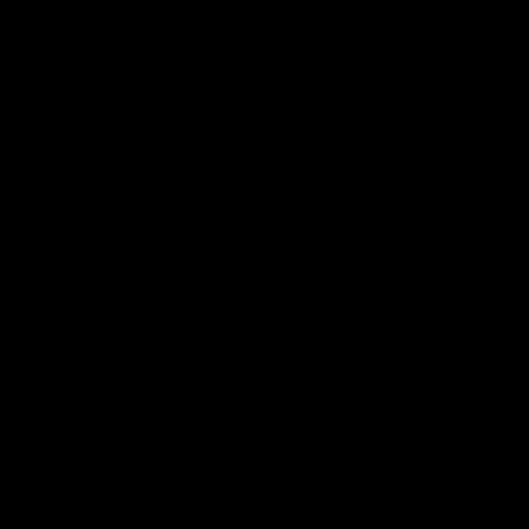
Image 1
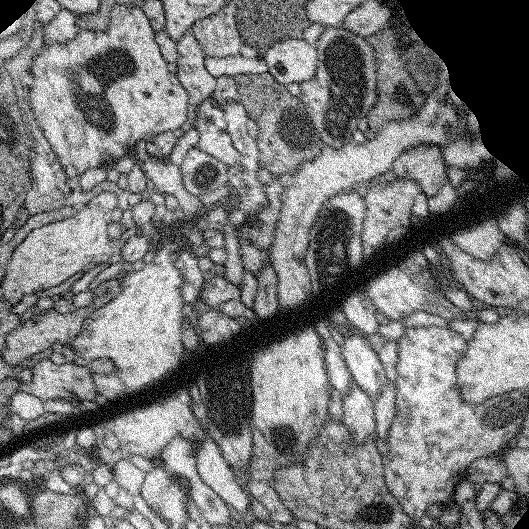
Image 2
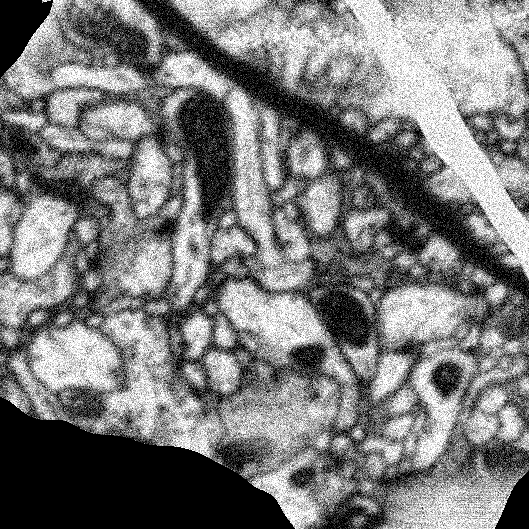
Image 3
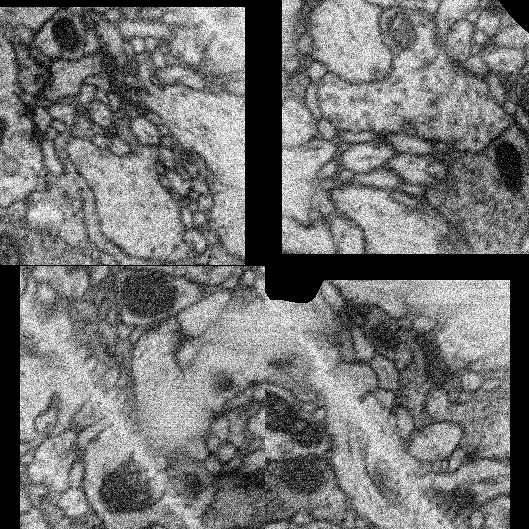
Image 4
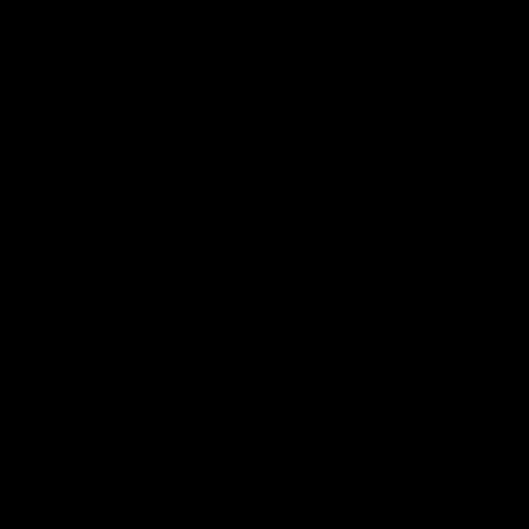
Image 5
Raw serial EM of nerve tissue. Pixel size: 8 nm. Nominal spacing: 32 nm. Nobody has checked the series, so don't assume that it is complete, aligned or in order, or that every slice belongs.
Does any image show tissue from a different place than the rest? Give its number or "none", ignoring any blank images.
none

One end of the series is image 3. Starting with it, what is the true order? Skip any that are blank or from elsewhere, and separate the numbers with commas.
3, 4, 2

